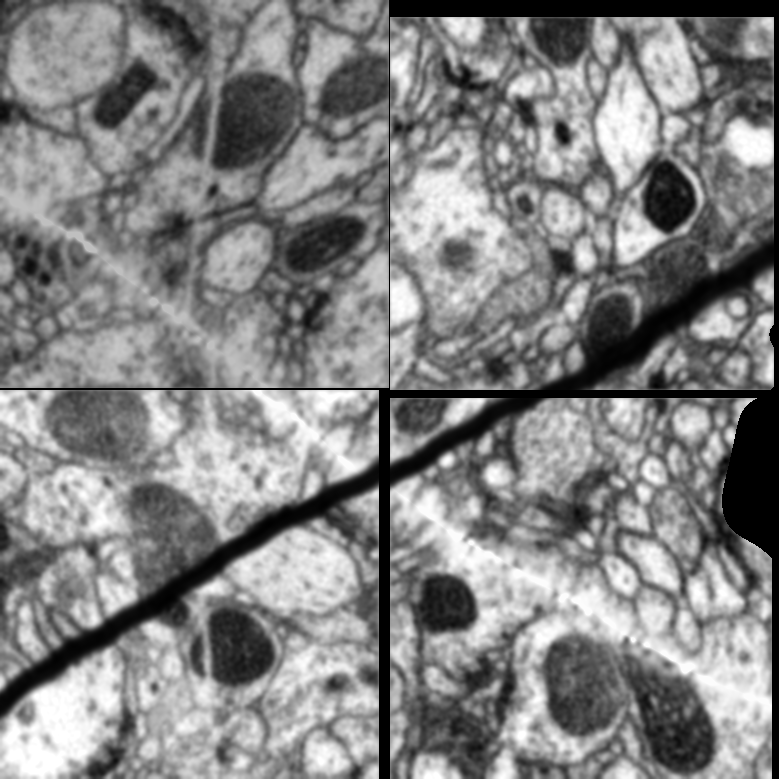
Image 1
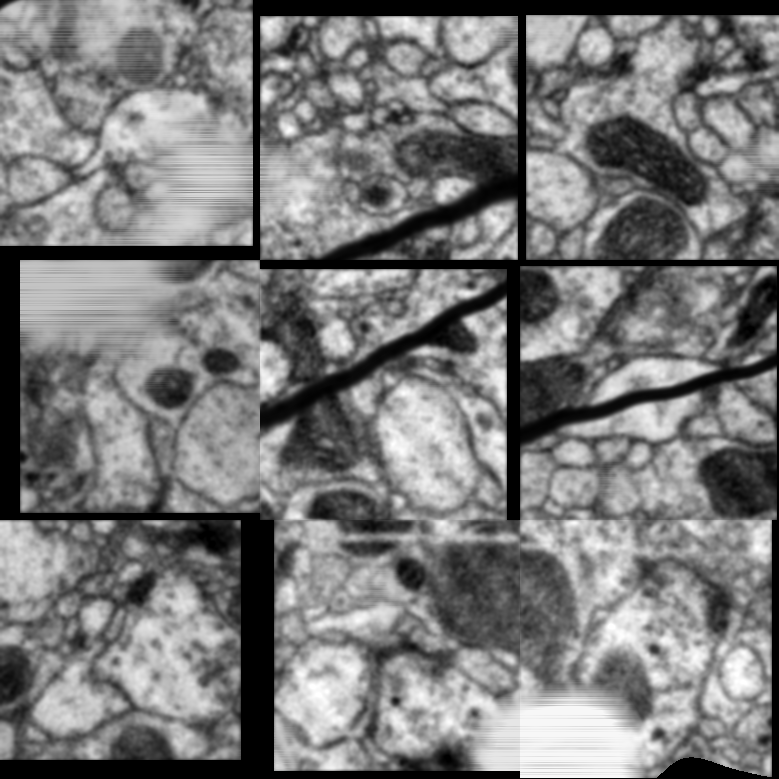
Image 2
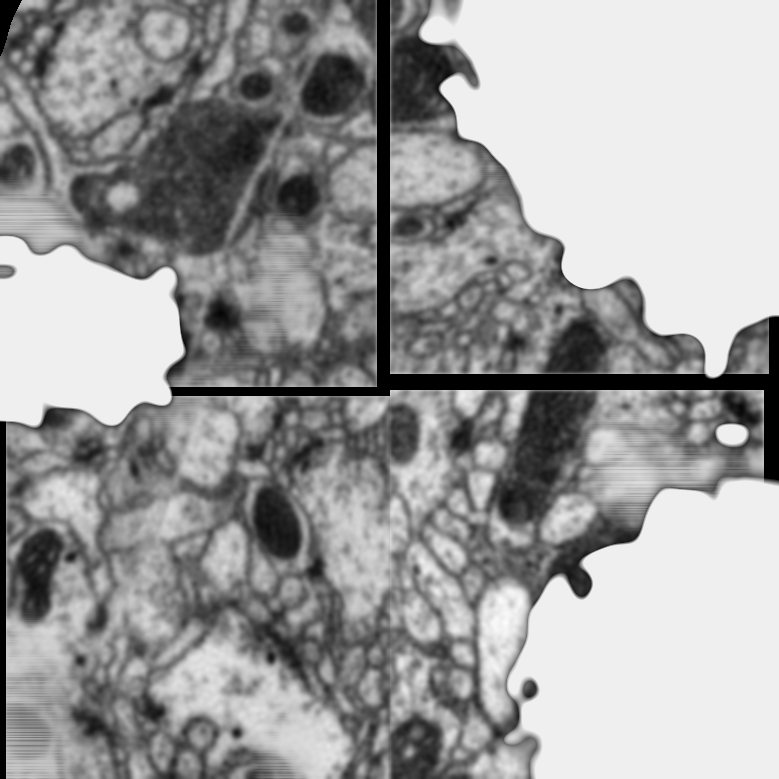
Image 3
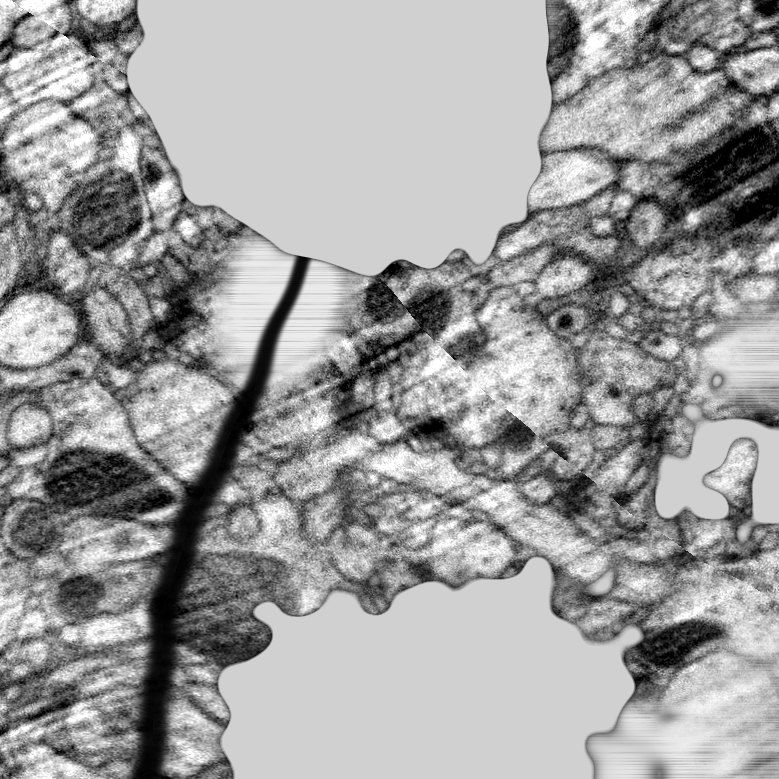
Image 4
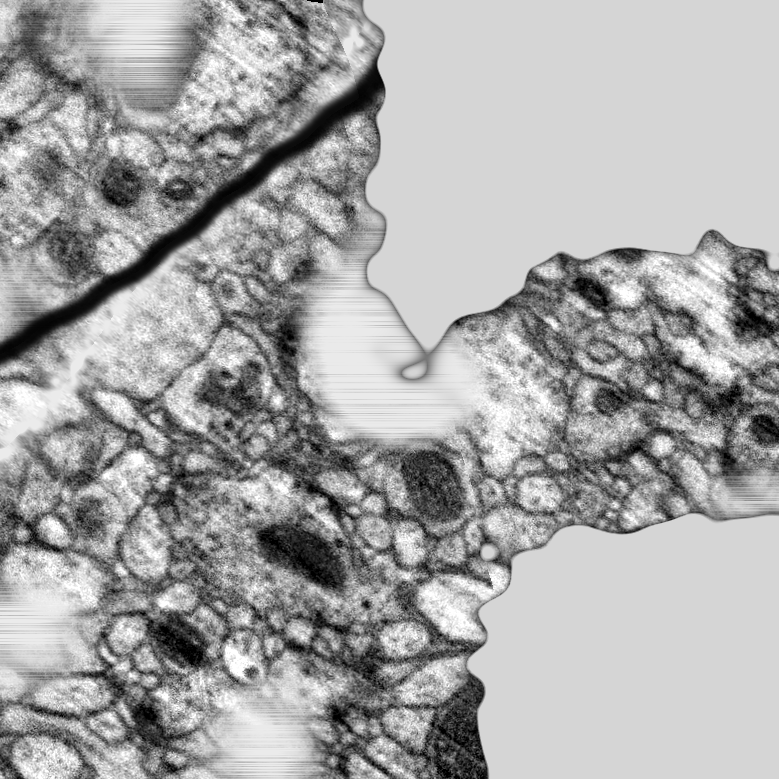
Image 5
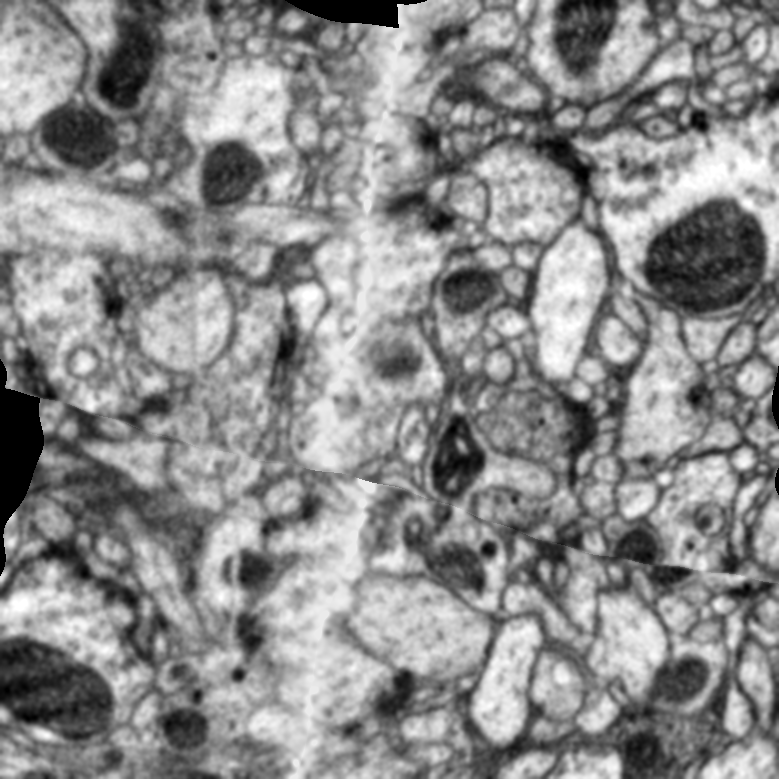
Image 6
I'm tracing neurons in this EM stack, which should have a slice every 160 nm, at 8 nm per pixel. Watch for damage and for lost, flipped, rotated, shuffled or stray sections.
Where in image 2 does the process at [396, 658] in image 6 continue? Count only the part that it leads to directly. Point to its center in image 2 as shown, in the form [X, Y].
[422, 437]

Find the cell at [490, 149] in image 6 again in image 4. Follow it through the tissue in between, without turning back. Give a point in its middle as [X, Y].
[566, 226]

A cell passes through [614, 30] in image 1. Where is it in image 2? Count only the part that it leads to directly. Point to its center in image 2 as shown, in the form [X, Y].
[740, 417]

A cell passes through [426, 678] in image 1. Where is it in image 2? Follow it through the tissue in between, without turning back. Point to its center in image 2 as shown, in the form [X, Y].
[335, 340]

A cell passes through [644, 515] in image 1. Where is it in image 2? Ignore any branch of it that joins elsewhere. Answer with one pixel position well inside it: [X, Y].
[778, 153]

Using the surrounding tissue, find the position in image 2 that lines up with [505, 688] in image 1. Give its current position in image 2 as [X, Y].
[347, 299]

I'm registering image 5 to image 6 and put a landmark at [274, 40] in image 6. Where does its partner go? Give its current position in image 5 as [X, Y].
[757, 301]

